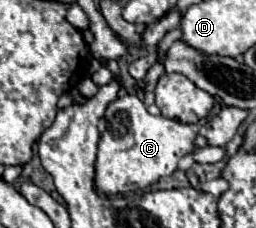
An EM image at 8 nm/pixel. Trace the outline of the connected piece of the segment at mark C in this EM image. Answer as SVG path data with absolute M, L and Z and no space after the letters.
M125 94L111 102L107 106L105 118L109 122L109 128L99 140L95 162L95 184L97 190L105 196L145 190L159 178L171 176L177 170L179 160L195 148L195 124L185 124L165 116L153 116L135 94Z

